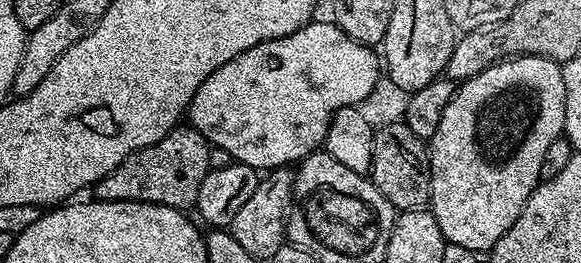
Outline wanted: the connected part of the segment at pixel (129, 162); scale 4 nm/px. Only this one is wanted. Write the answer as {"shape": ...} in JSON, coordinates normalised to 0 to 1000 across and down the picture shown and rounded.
{"shape":[[[308,479],[291,502],[275,540],[224,578],[207,631],[200,631],[179,677],[158,703],[164,760],[239,760],[281,776],[315,798],[336,787],[339,741],[355,658],[363,646],[363,551],[325,479]]]}

